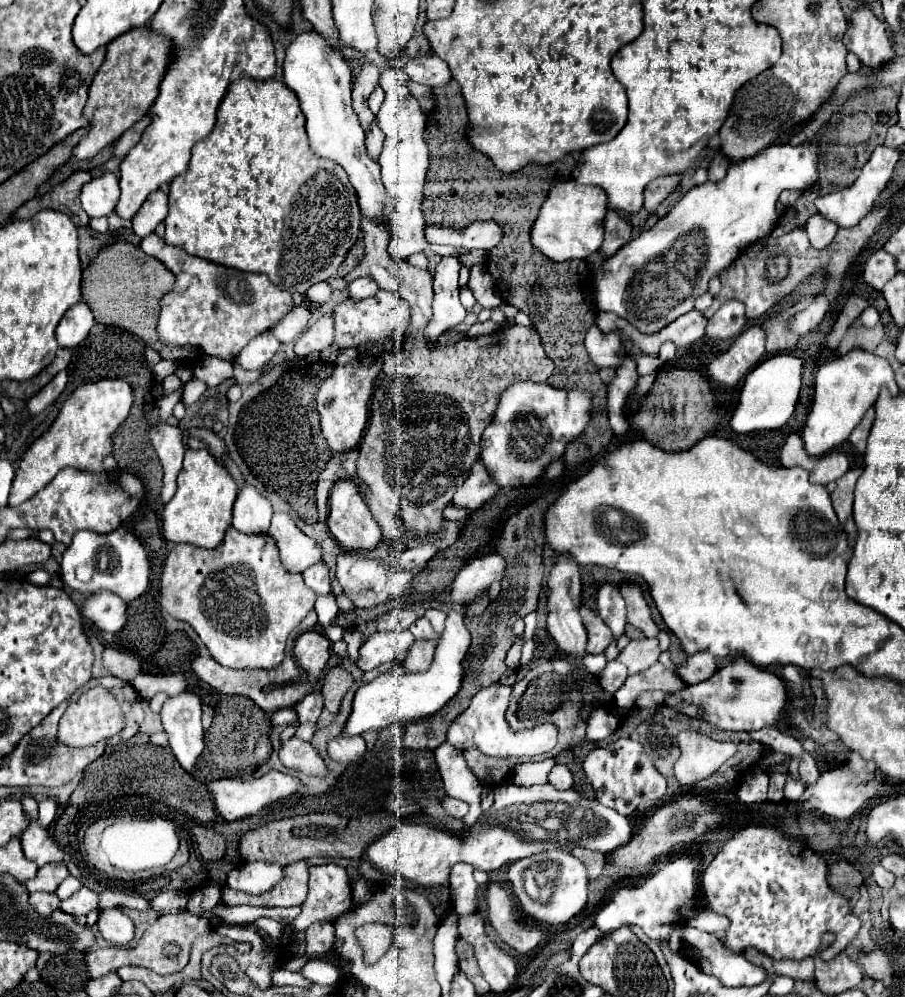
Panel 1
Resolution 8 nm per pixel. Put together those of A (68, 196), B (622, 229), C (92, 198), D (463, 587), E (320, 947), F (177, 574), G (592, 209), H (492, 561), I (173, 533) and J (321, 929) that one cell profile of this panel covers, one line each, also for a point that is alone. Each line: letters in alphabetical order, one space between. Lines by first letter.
A
B
C
D H
E J
F
G
I

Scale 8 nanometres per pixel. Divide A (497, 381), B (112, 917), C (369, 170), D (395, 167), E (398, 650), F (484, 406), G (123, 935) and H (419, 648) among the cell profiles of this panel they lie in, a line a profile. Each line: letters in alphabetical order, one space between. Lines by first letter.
A F
B G
C
D
E
H

